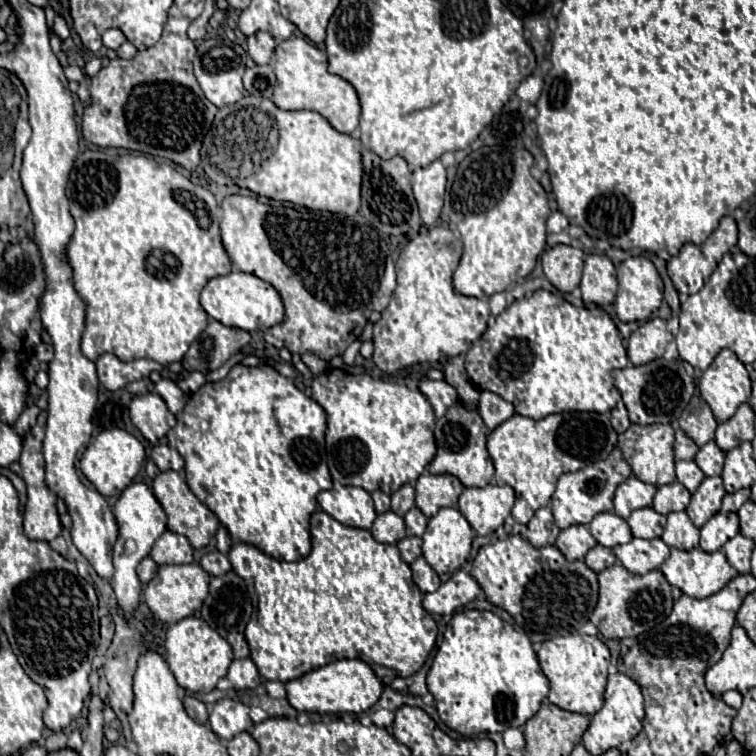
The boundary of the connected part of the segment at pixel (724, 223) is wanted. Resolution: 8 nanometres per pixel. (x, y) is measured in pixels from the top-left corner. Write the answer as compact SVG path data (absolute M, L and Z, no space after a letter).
M731 216L721 218L719 228L705 240L705 244L685 244L677 256L667 262L667 272L677 288L687 286L689 294L701 290L709 274L717 268L725 252L737 244L737 224Z

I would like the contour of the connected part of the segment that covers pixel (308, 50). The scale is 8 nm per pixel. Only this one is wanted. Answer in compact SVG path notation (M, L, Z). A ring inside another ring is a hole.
M293 36L287 38L285 42L277 44L275 56L273 56L273 70L277 76L277 86L273 92L273 102L283 108L283 110L315 110L327 122L343 132L351 134L359 126L359 116L361 116L361 106L357 92L349 82L343 78L331 74L327 70L327 54L319 50L315 44L307 42L305 38Z

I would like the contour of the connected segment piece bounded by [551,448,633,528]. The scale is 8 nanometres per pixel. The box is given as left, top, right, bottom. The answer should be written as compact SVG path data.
M615 448L605 460L595 462L583 470L563 474L557 482L557 490L551 498L551 510L555 516L555 522L559 528L569 528L573 524L589 524L595 514L599 512L611 512L613 510L613 498L615 490L621 482L625 482L631 476L631 466L625 462L623 452Z

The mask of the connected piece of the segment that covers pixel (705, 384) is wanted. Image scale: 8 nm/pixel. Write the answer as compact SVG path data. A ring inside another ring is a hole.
M721 350L699 382L701 398L711 406L719 422L729 420L751 396L751 378L733 350Z

